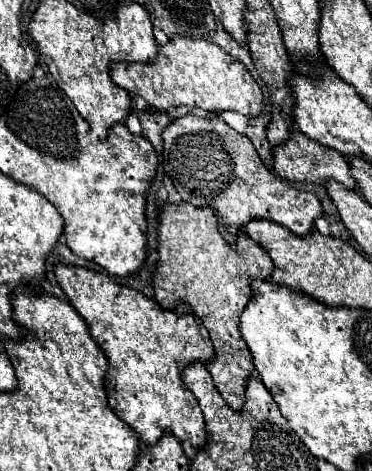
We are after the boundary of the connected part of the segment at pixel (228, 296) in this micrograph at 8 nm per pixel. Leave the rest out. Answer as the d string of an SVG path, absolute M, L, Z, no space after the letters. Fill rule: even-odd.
M185 201L179 205L163 205L157 225L157 253L157 269L151 275L155 301L165 309L173 309L177 301L183 299L195 309L197 317L207 327L215 349L215 357L207 363L215 387L229 407L241 409L245 399L243 389L255 367L239 333L239 315L251 299L249 279L271 279L271 257L243 231L237 235L237 243L229 245L217 229L213 209L193 207Z

